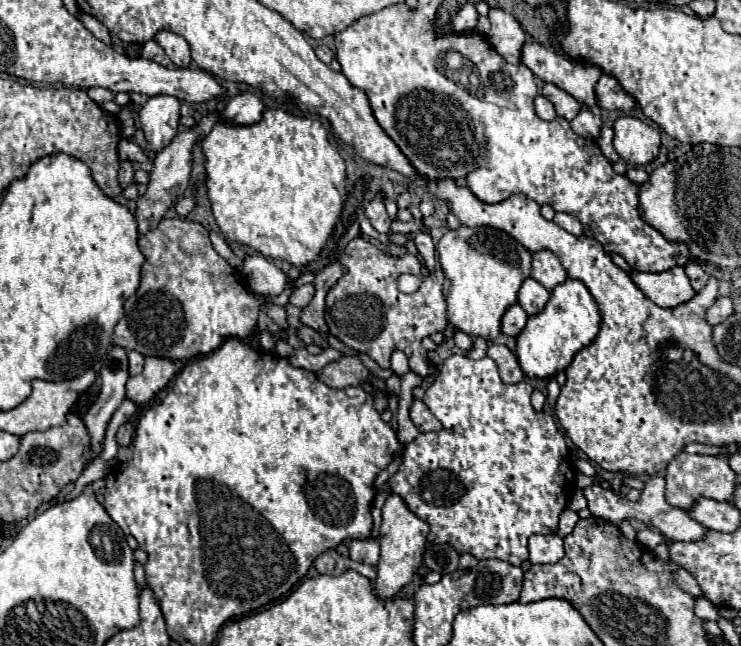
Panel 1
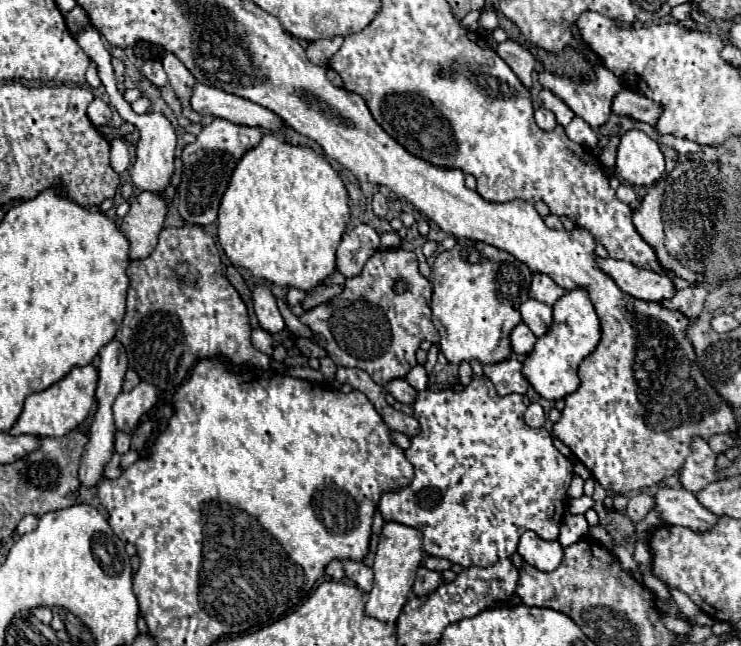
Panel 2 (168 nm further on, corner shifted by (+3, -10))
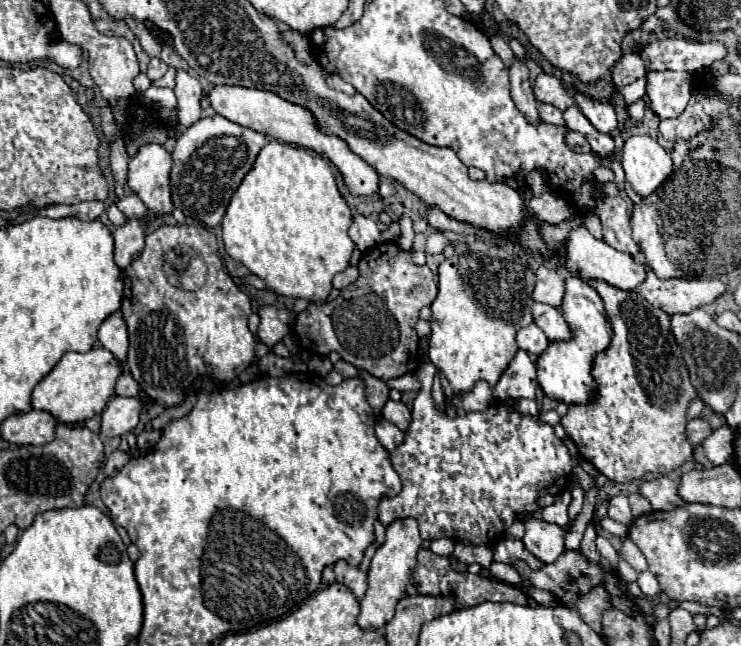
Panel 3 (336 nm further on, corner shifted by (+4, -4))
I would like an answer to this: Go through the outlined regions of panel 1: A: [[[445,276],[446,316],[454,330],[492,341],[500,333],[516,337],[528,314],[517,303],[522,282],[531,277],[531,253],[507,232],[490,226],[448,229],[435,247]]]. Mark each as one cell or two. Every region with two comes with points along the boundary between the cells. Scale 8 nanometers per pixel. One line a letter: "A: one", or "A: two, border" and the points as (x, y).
A: two, border (516, 303), (511, 305), (502, 314), (500, 319), (501, 332)

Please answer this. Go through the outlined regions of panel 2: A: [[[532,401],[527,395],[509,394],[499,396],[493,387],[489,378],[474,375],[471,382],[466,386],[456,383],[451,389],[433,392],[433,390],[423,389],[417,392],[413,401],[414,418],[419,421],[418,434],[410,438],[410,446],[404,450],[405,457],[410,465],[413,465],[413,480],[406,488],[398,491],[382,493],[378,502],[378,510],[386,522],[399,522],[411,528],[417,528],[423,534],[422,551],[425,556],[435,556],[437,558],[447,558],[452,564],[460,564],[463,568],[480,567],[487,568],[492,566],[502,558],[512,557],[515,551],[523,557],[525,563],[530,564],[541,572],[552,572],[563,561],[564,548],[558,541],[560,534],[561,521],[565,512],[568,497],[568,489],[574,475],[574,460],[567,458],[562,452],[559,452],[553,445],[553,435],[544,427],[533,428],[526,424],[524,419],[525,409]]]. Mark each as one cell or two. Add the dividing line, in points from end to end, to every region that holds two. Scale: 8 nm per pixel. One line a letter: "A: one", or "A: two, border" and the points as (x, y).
A: two, border (557, 540), (545, 539), (535, 531), (526, 530), (518, 539), (518, 550)

